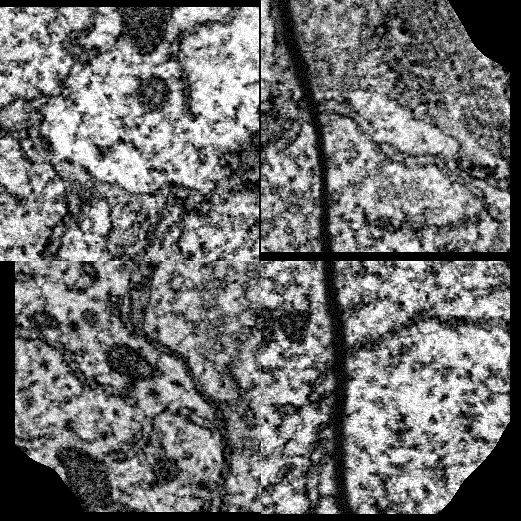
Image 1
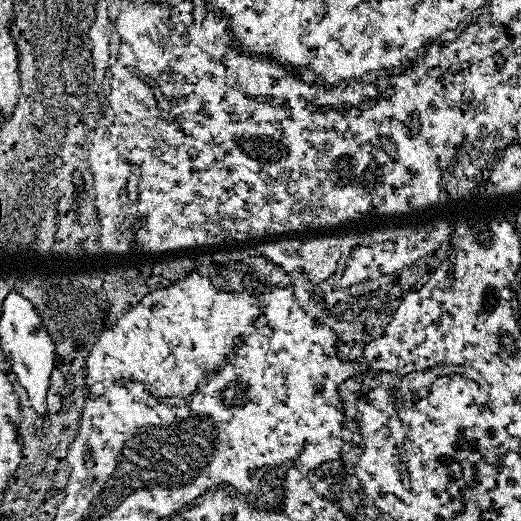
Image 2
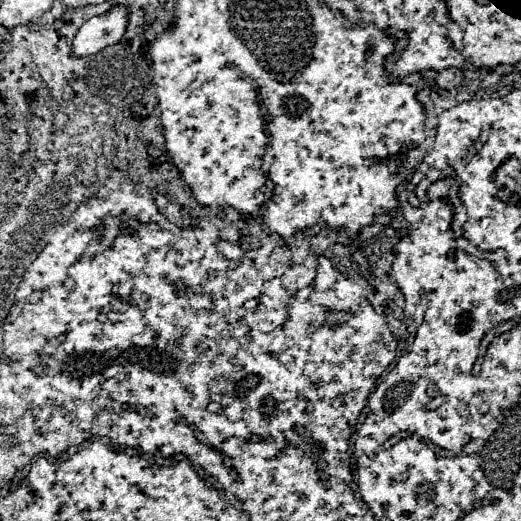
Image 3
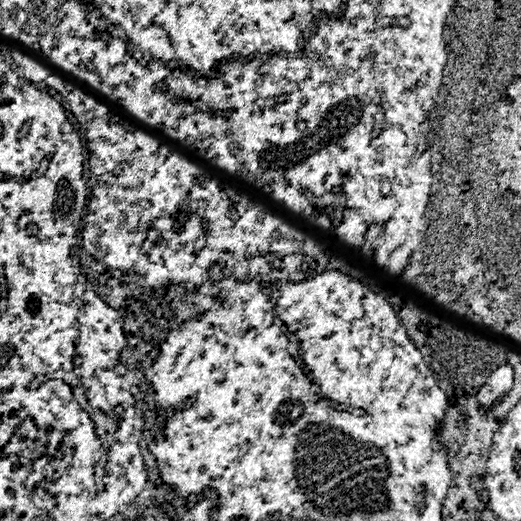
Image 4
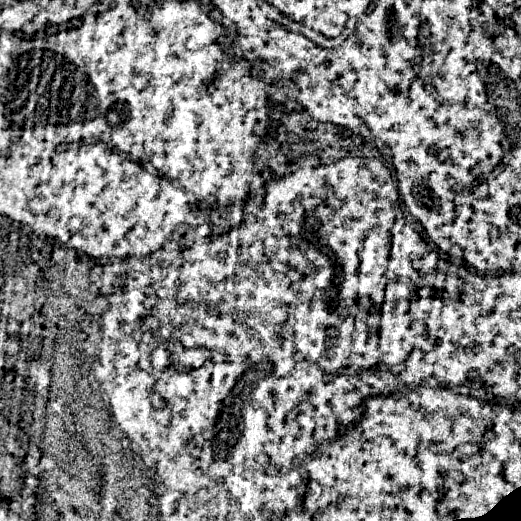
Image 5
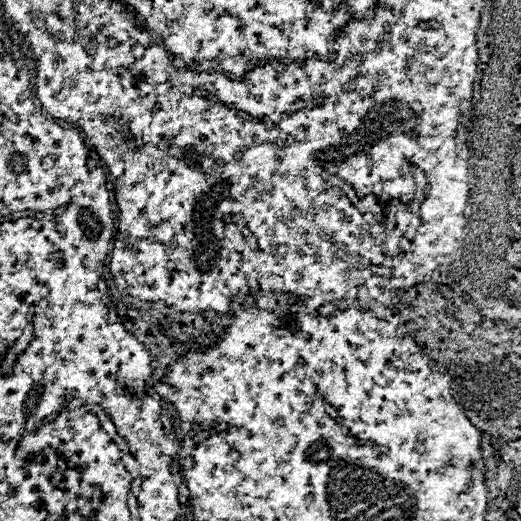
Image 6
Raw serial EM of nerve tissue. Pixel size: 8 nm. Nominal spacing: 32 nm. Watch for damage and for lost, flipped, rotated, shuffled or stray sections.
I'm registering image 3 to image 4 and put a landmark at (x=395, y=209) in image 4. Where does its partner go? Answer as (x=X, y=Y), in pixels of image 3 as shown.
(x=72, y=262)

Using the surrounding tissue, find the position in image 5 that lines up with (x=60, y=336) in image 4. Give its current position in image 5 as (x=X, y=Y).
(x=355, y=76)

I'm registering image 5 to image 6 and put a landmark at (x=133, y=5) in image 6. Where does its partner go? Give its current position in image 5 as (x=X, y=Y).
(x=498, y=411)

